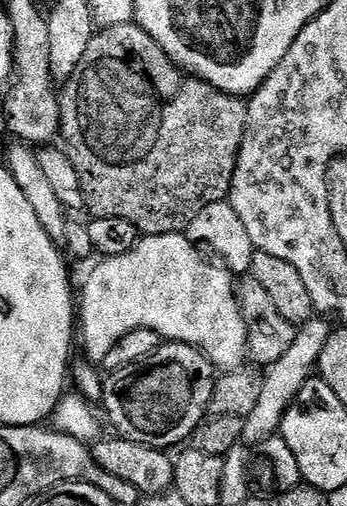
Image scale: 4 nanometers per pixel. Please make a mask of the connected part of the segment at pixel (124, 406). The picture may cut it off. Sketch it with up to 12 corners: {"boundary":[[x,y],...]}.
{"boundary":[[166,341],[113,372],[100,403],[121,438],[185,444],[214,364]]}

